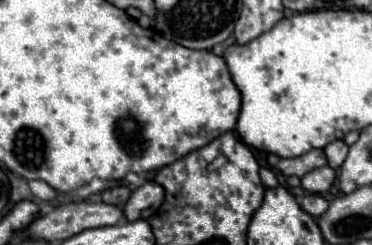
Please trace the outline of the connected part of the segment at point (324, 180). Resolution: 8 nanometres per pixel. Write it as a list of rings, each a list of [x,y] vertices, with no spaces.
[[[329,166],[315,168],[301,178],[301,186],[311,194],[325,194],[333,186],[333,182],[335,182],[335,170],[331,170]]]

